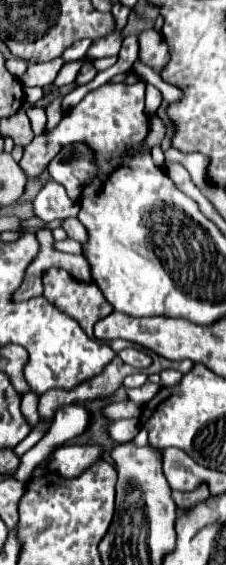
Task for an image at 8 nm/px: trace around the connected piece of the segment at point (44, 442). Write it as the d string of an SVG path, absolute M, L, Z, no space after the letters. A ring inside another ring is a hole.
M68 405L64 409L60 409L60 413L56 413L54 423L50 427L50 431L46 433L44 439L40 439L30 451L26 451L20 457L20 469L16 471L18 481L28 481L28 473L32 473L32 465L36 465L36 461L42 461L42 455L48 457L48 453L60 445L66 443L74 437L80 437L90 423L90 411L82 405Z

